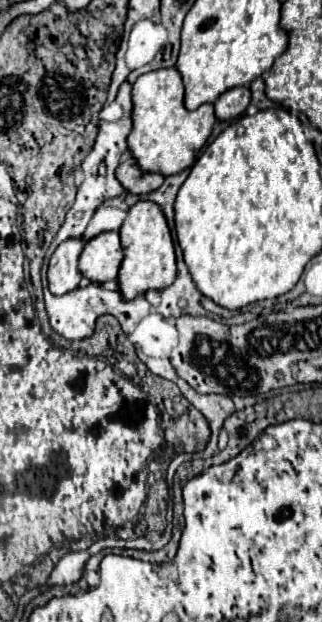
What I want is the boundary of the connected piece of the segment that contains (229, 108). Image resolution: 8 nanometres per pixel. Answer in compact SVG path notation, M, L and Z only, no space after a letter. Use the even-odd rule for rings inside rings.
M240 86L220 96L214 102L214 112L218 120L234 120L244 114L248 104L250 104L250 90L246 86Z

